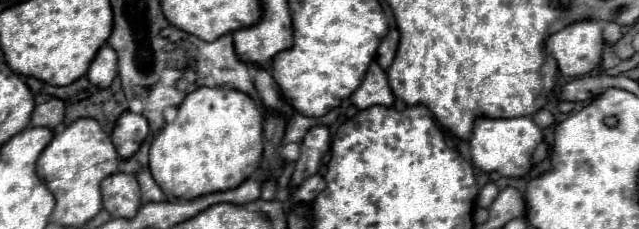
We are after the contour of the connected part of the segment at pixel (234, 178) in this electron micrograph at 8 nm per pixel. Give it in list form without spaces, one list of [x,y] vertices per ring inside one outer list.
[[[200,87],[179,106],[164,112],[166,125],[150,147],[150,171],[166,195],[196,199],[234,189],[256,173],[264,155],[264,115],[252,97],[236,89]]]

